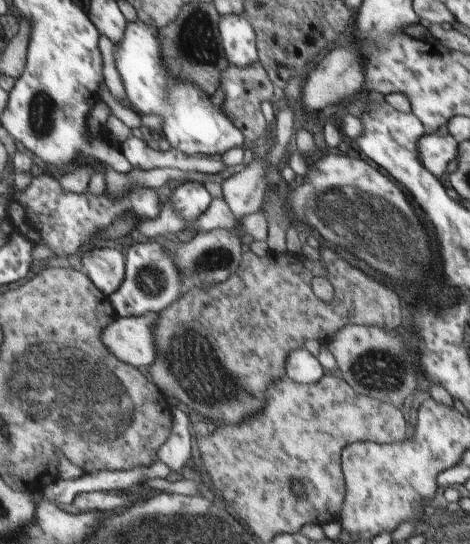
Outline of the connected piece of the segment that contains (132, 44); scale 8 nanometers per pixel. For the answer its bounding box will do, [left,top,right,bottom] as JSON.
[115,22,244,156]

